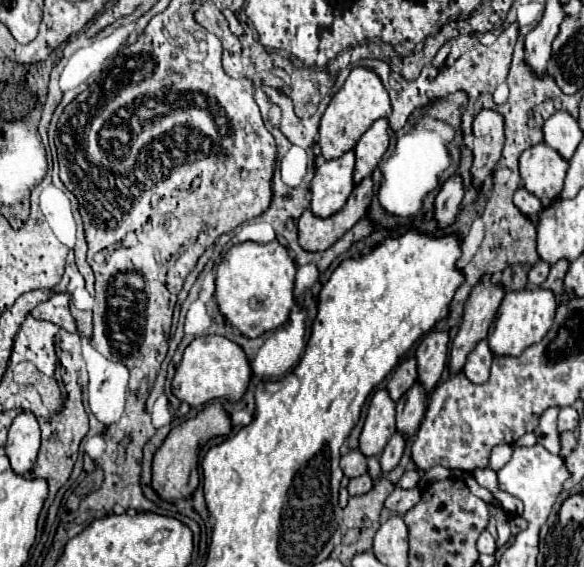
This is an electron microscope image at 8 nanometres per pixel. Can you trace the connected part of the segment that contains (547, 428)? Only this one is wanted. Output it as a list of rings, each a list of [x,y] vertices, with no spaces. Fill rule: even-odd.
[[[548,407],[542,417],[540,417],[540,425],[534,431],[538,437],[538,443],[548,449],[550,453],[558,453],[560,449],[560,441],[558,441],[558,431],[556,431],[556,417],[560,413],[560,407]]]

